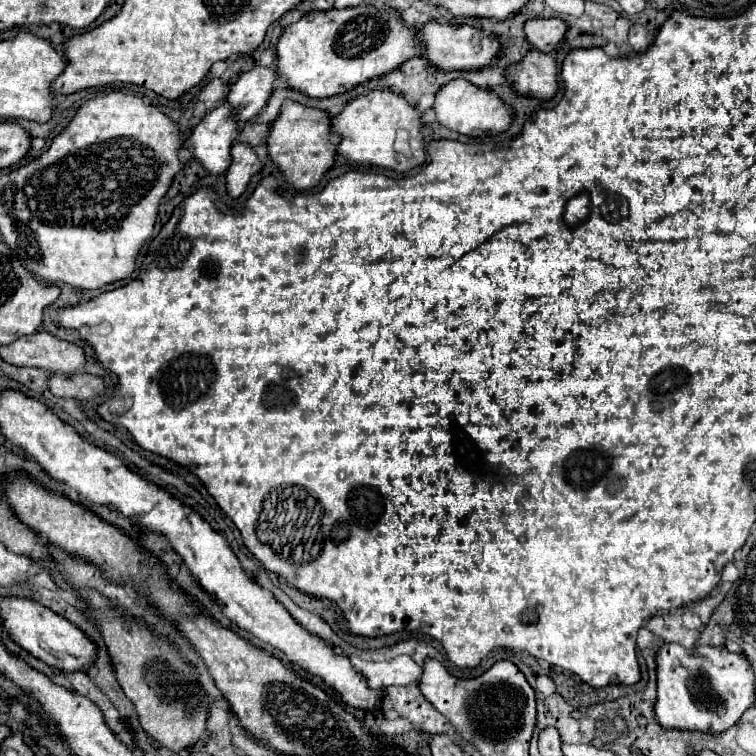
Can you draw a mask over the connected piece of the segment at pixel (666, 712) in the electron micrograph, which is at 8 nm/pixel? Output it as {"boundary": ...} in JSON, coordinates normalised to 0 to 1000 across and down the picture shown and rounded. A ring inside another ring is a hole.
{"boundary":[[[898,852],[877,854],[869,862],[866,944],[877,963],[954,971],[972,960],[993,931],[999,931],[996,884],[985,868],[940,854],[927,854],[909,868]]]}

